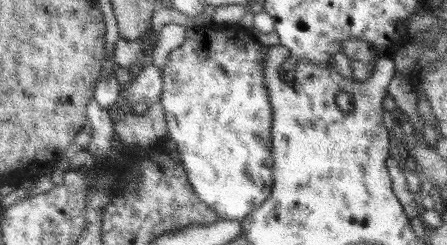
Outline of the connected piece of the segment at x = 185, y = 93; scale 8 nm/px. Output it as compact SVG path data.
M214 24L204 25L196 28L194 34L190 38L186 37L186 41L180 47L172 50L172 54L168 56L168 62L162 69L161 83L161 99L163 107L168 136L174 143L180 157L180 161L184 166L189 179L190 185L198 199L210 208L214 209L220 218L229 220L241 220L259 205L270 197L272 193L272 104L268 100L267 86L264 84L264 67L267 65L266 57L268 57L268 48L261 44L251 30L241 26L240 24L231 24L229 26L216 26Z

